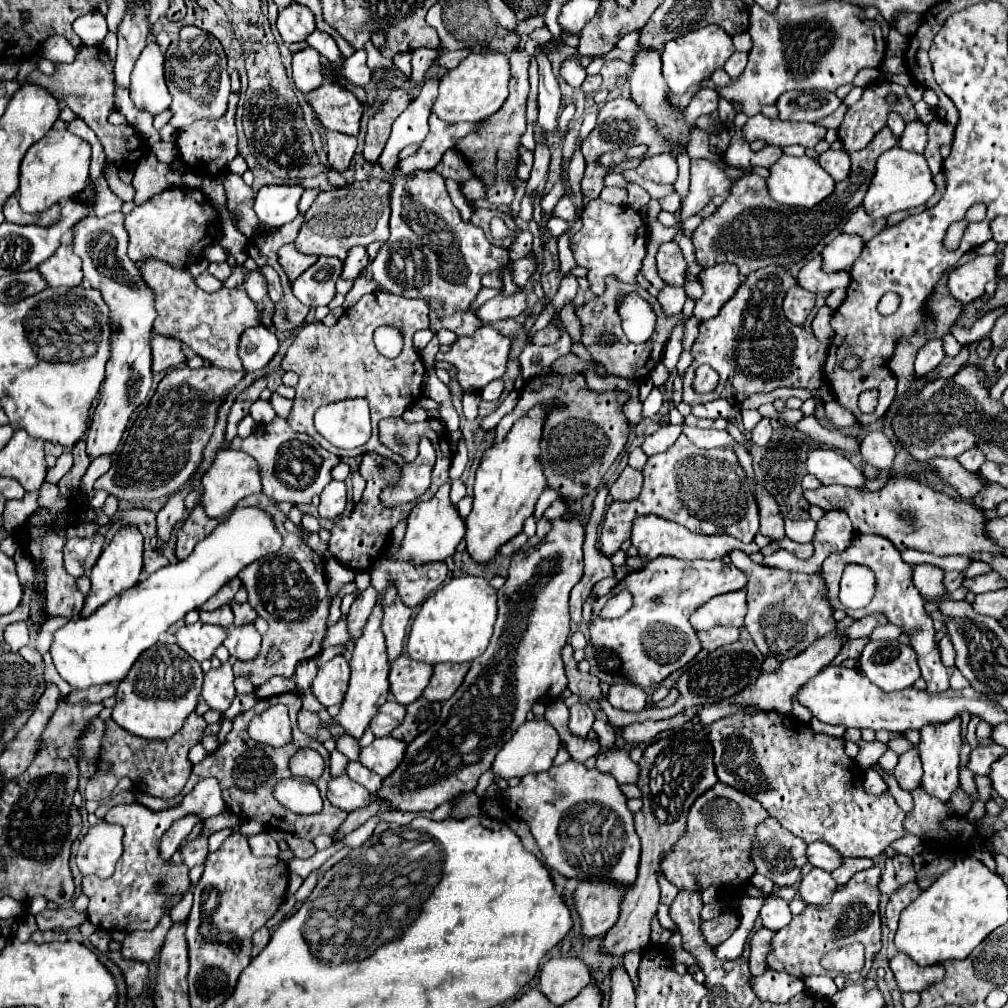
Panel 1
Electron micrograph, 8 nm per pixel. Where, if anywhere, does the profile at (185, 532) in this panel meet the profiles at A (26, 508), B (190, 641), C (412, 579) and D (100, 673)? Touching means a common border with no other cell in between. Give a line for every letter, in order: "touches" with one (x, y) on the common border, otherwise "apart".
A: apart
B: apart
C: apart
D: touches (199, 541)

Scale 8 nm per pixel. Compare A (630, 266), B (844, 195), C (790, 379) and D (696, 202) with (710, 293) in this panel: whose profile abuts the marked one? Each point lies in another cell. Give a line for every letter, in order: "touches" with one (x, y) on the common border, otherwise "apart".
A: apart
B: touches (727, 263)
C: touches (724, 303)
D: apart

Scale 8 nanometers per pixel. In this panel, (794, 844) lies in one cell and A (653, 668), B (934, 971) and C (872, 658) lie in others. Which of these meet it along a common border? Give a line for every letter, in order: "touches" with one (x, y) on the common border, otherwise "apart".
A: apart
B: apart
C: apart

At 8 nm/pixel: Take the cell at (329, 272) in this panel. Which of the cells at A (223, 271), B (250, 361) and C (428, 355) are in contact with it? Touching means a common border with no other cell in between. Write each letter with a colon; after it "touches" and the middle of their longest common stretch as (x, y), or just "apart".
A: apart
B: apart
C: apart

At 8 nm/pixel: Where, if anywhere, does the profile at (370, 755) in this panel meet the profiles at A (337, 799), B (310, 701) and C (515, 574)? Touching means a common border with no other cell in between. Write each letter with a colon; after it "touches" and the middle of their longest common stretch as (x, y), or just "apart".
A: apart
B: apart
C: touches (399, 764)

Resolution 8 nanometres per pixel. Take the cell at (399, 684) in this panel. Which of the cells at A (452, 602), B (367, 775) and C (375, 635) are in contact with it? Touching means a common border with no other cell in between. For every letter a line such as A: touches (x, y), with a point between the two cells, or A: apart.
A: touches (418, 659)
B: apart
C: touches (388, 680)

